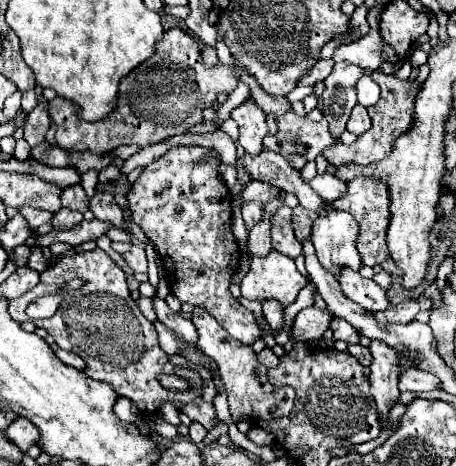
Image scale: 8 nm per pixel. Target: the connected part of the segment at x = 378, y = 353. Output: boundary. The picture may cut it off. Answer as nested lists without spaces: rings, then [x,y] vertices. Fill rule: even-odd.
[[[370,341],[368,349],[372,353],[372,365],[370,365],[372,395],[378,405],[380,417],[384,417],[400,395],[400,391],[398,391],[398,357],[396,357],[396,351],[382,341]]]

